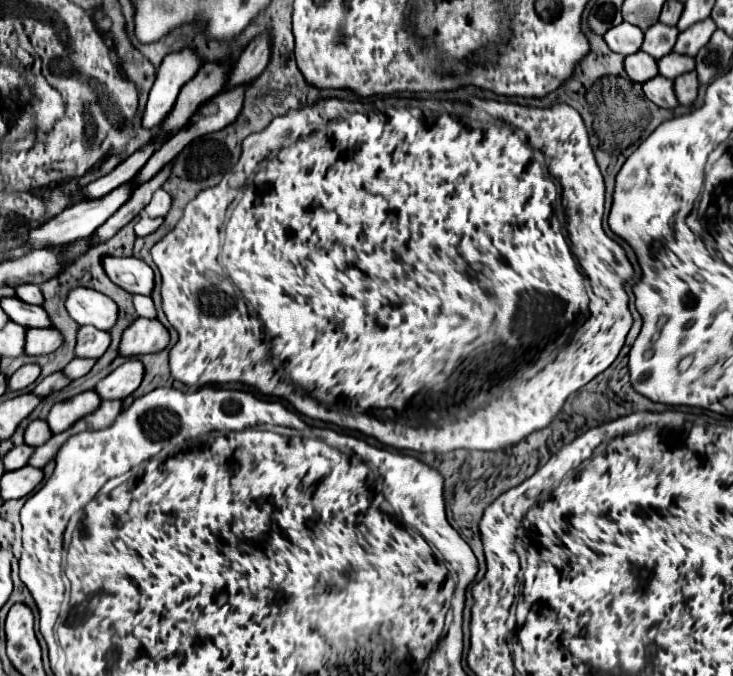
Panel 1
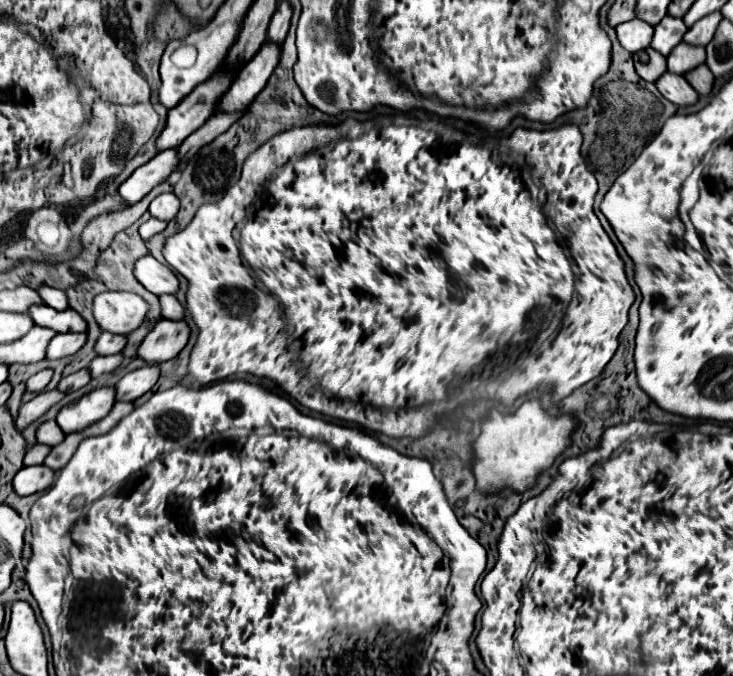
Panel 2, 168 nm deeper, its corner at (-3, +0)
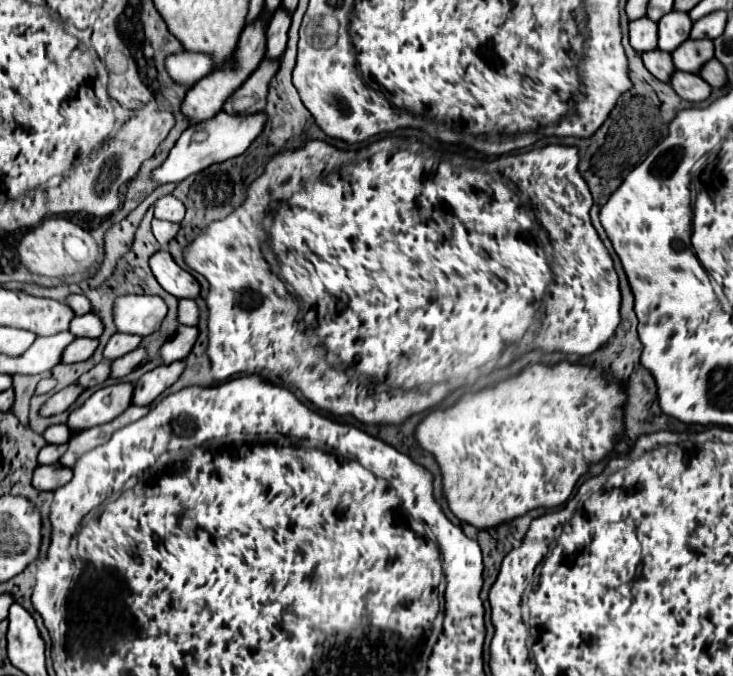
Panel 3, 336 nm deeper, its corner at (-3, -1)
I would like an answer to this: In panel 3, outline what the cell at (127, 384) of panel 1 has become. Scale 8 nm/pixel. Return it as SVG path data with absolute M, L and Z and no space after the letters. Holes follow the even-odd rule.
M181 359L145 373L135 385L133 405L151 405L167 387L171 387L181 377L183 371L185 371L185 361Z

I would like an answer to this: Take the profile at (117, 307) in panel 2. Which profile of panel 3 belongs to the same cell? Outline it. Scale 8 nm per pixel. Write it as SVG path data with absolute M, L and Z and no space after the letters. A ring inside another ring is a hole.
M125 295L115 301L115 325L121 333L147 337L155 333L167 315L167 305L157 295Z

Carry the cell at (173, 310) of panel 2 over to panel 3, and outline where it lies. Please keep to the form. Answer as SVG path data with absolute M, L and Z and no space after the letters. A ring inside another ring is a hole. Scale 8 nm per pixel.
M193 299L179 301L179 323L181 325L197 325L199 323L199 307Z

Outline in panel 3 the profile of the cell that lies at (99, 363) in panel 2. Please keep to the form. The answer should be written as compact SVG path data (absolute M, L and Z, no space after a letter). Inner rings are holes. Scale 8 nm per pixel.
M141 345L141 347L137 347L135 351L123 355L121 359L115 359L115 361L111 363L111 365L113 365L111 375L113 375L113 377L125 377L125 375L129 375L135 367L147 363L147 359L149 359L149 357L147 357L147 349Z

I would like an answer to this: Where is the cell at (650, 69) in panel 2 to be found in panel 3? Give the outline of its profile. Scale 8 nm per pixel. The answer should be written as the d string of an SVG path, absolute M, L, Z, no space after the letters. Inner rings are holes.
M647 51L641 55L643 57L643 63L645 67L661 81L669 81L673 71L675 71L675 65L673 65L673 59L671 59L671 53L665 53L665 51Z

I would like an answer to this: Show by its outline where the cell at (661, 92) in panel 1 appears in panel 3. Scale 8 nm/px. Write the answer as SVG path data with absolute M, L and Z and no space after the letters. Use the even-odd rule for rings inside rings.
M675 71L673 77L671 77L671 85L679 93L679 97L683 97L685 101L691 101L691 103L705 101L711 93L711 85L695 73Z

